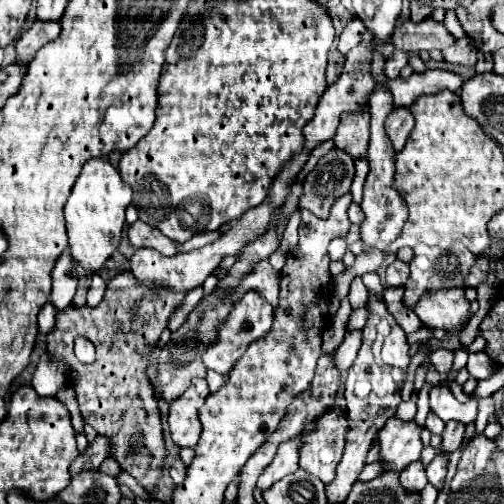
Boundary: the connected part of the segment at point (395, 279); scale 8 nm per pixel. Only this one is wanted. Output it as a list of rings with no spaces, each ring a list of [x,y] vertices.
[[[395,259],[389,267],[387,267],[387,287],[403,287],[407,283],[409,277],[409,265]]]

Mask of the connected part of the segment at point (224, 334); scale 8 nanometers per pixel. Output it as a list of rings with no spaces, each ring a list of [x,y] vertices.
[[[247,291],[239,301],[235,301],[235,309],[227,315],[227,321],[219,325],[219,337],[215,339],[215,345],[203,353],[203,365],[207,369],[213,369],[215,373],[229,373],[229,369],[239,361],[239,357],[245,353],[245,349],[259,337],[267,335],[273,325],[273,307],[257,293]]]

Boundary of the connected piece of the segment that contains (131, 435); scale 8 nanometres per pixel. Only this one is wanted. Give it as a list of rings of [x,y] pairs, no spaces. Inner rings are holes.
[[[127,271],[107,283],[105,297],[95,309],[77,307],[61,311],[55,329],[47,335],[47,353],[69,363],[83,421],[99,435],[107,435],[113,441],[111,457],[115,457],[121,469],[133,475],[147,491],[161,479],[165,447],[155,391],[145,369],[161,331],[167,327],[167,319],[183,297],[185,293],[167,289],[159,289],[159,295],[155,295],[147,283],[141,285]],[[79,335],[87,337],[97,349],[97,361],[91,365],[79,365],[73,355],[73,341]]]

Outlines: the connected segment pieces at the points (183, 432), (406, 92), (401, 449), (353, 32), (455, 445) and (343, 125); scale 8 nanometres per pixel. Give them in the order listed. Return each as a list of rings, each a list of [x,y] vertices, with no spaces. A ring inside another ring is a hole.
[[[193,379],[191,387],[169,409],[171,439],[177,447],[193,447],[201,435],[199,409],[207,399],[209,389],[205,379]]]
[[[435,69],[435,71],[413,73],[409,79],[399,77],[395,81],[389,81],[387,89],[391,89],[395,107],[409,107],[421,95],[433,95],[445,87],[457,91],[461,87],[461,83],[463,83],[463,79],[459,75]]]
[[[391,417],[385,427],[379,431],[379,461],[383,463],[383,471],[401,473],[409,463],[419,461],[423,443],[421,443],[423,427],[417,427],[413,421],[403,423]]]
[[[355,17],[349,25],[345,25],[345,29],[343,29],[343,33],[339,35],[339,45],[337,45],[337,49],[339,49],[339,53],[341,55],[345,55],[351,47],[355,47],[359,41],[361,41],[361,37],[363,37],[363,33],[365,33],[365,29],[363,29],[363,23]]]
[[[447,421],[445,423],[445,431],[441,433],[443,443],[441,443],[441,453],[453,453],[455,449],[459,449],[459,445],[463,443],[465,437],[465,425],[457,423],[457,421]]]
[[[349,113],[341,117],[333,143],[335,149],[343,149],[355,161],[367,157],[367,137],[369,137],[369,113]]]

